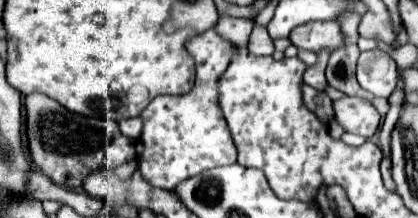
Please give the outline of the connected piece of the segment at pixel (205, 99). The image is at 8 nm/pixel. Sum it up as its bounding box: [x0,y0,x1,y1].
[136,28,236,190]

